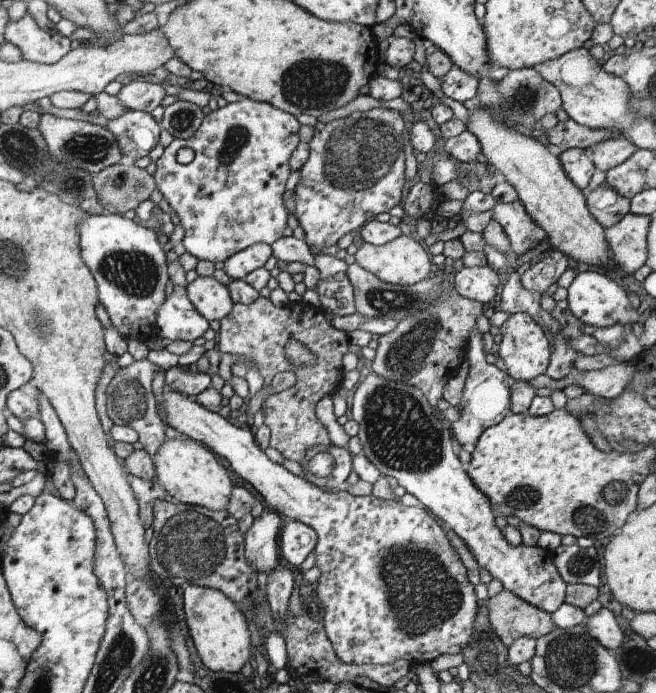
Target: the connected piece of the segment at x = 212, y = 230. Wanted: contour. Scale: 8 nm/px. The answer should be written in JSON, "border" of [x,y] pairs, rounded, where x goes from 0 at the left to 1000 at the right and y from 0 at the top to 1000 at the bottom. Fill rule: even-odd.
{"border":[[[372,140],[363,147],[346,150],[341,156],[332,156],[328,162],[320,162],[317,167],[313,167],[308,179],[296,196],[290,196],[287,201],[265,199],[253,215],[248,218],[247,225],[238,231],[238,250],[233,253],[236,260],[238,271],[250,283],[250,289],[256,291],[262,304],[268,307],[268,313],[274,316],[274,323],[280,328],[284,338],[280,339],[280,358],[284,365],[299,369],[302,375],[313,375],[326,380],[331,384],[337,384],[349,375],[355,368],[361,368],[363,364],[373,361],[384,355],[384,352],[404,351],[415,354],[422,351],[425,345],[430,345],[430,338],[436,330],[436,320],[439,320],[439,303],[433,297],[433,277],[436,277],[436,263],[442,254],[442,231],[447,227],[447,221],[451,218],[451,208],[454,208],[454,173],[448,170],[445,165],[433,162],[433,159],[418,156],[405,147],[383,144],[381,141]],[[276,214],[291,214],[296,219],[296,229],[287,237],[274,237],[270,231],[270,219]]]}

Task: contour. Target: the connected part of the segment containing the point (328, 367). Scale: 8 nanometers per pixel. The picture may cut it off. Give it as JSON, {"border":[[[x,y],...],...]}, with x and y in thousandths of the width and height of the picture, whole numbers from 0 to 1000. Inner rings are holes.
{"border":[[[395,429],[387,433],[381,440],[372,440],[360,437],[355,442],[355,449],[351,450],[349,456],[335,463],[335,491],[332,491],[332,499],[338,511],[366,511],[369,514],[378,514],[381,519],[390,522],[390,528],[396,535],[398,544],[402,547],[402,569],[405,573],[399,583],[399,595],[402,597],[402,613],[409,615],[413,623],[413,632],[410,644],[424,649],[433,662],[444,662],[459,668],[460,661],[466,657],[468,651],[479,644],[489,644],[497,641],[497,645],[506,639],[502,632],[502,623],[491,613],[491,609],[483,603],[483,584],[495,576],[497,571],[503,571],[509,566],[509,560],[518,554],[521,548],[521,514],[530,508],[530,485],[527,479],[518,479],[518,475],[509,473],[492,449],[486,444],[457,434],[456,437],[442,437],[438,442],[418,442],[409,430]],[[442,491],[451,491],[463,496],[476,511],[479,511],[479,525],[473,530],[466,528],[450,528],[436,517],[436,496]],[[444,535],[451,540],[451,554],[439,563],[431,566],[407,570],[407,560],[412,557],[418,543],[427,537]]]}

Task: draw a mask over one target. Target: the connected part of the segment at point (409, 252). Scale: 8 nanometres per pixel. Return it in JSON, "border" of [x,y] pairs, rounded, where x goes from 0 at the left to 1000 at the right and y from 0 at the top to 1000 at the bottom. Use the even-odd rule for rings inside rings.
{"border":[[[628,339],[607,341],[602,346],[585,354],[555,351],[550,358],[546,358],[540,372],[553,390],[567,392],[584,407],[608,411],[611,416],[630,413],[643,407],[643,404],[649,404],[655,390],[659,390],[659,378],[655,378],[652,364],[628,343]]]}

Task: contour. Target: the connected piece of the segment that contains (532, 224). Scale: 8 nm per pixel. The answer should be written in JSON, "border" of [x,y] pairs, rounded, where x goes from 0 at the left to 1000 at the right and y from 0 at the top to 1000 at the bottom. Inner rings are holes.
{"border":[[[791,287],[780,293],[758,293],[750,300],[750,309],[750,316],[762,323],[779,359],[788,368],[794,369],[814,361],[820,349],[835,341]]]}

